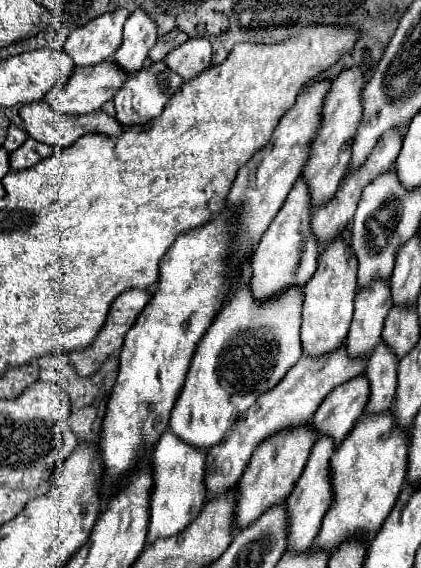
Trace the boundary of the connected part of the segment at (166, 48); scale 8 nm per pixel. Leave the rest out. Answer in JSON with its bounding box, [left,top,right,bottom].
[148,30,190,62]

